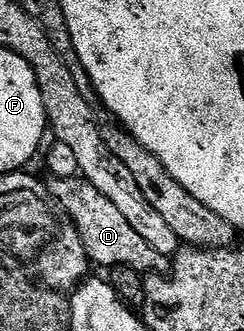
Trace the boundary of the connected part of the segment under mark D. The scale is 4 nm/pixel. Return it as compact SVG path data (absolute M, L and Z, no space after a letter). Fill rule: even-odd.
M52 178L50 189L59 206L78 228L89 259L95 265L97 262L100 266L129 266L130 269L144 274L143 276L152 276L169 269L169 255L158 252L138 232L138 228L134 228L134 224L130 224L130 220L122 216L122 211L110 199L102 196L102 192L98 192L98 188L94 188L94 184L90 184L87 178Z

